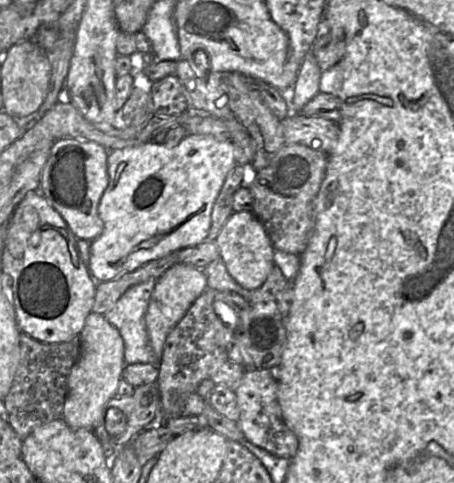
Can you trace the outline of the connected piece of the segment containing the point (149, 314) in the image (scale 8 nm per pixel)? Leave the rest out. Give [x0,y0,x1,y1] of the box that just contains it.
[145,263,207,362]

